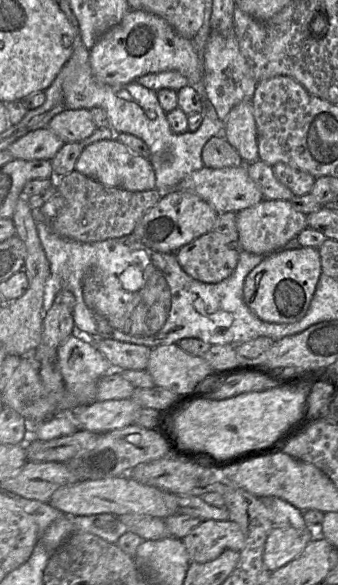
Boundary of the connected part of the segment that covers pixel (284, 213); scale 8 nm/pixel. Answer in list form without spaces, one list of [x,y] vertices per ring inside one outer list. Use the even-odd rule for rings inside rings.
[[[265,200],[236,213],[240,249],[252,254],[266,256],[281,249],[305,228],[305,214],[297,211],[289,201]]]

